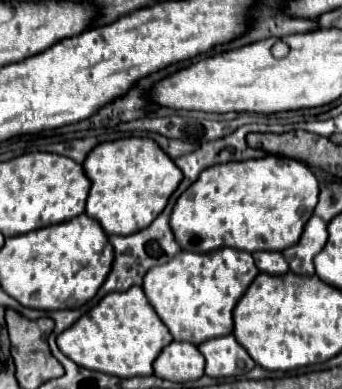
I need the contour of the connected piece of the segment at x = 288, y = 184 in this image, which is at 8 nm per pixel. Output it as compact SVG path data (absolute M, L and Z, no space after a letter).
M266 156L258 160L226 162L206 168L198 176L198 180L180 194L170 214L170 228L182 250L198 254L206 254L224 246L246 252L260 252L260 250L282 252L284 248L300 240L304 224L312 216L314 206L318 202L318 192L320 186L314 172L304 162L298 162L294 158Z

